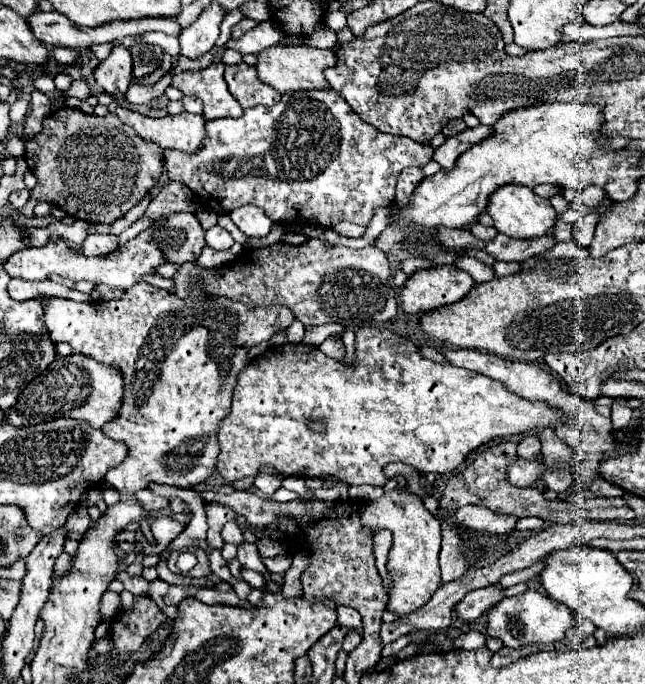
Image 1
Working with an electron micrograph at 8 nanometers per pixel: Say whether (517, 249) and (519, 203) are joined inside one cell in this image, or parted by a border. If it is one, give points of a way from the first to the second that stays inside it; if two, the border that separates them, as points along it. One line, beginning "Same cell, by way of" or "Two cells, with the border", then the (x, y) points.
Two cells, with the border (499, 233), (505, 234), (506, 236), (515, 239), (538, 239), (539, 237), (552, 234)

